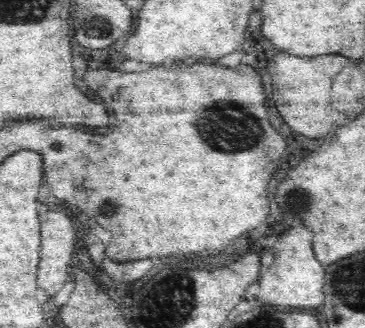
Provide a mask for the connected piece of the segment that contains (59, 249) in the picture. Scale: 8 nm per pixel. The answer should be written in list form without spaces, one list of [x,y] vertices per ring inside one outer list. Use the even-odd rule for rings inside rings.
[[[48,211],[40,215],[40,221],[42,221],[42,259],[40,259],[40,269],[38,269],[38,285],[46,289],[50,295],[56,295],[68,281],[68,265],[77,251],[76,231],[74,231],[72,219],[64,213]]]

